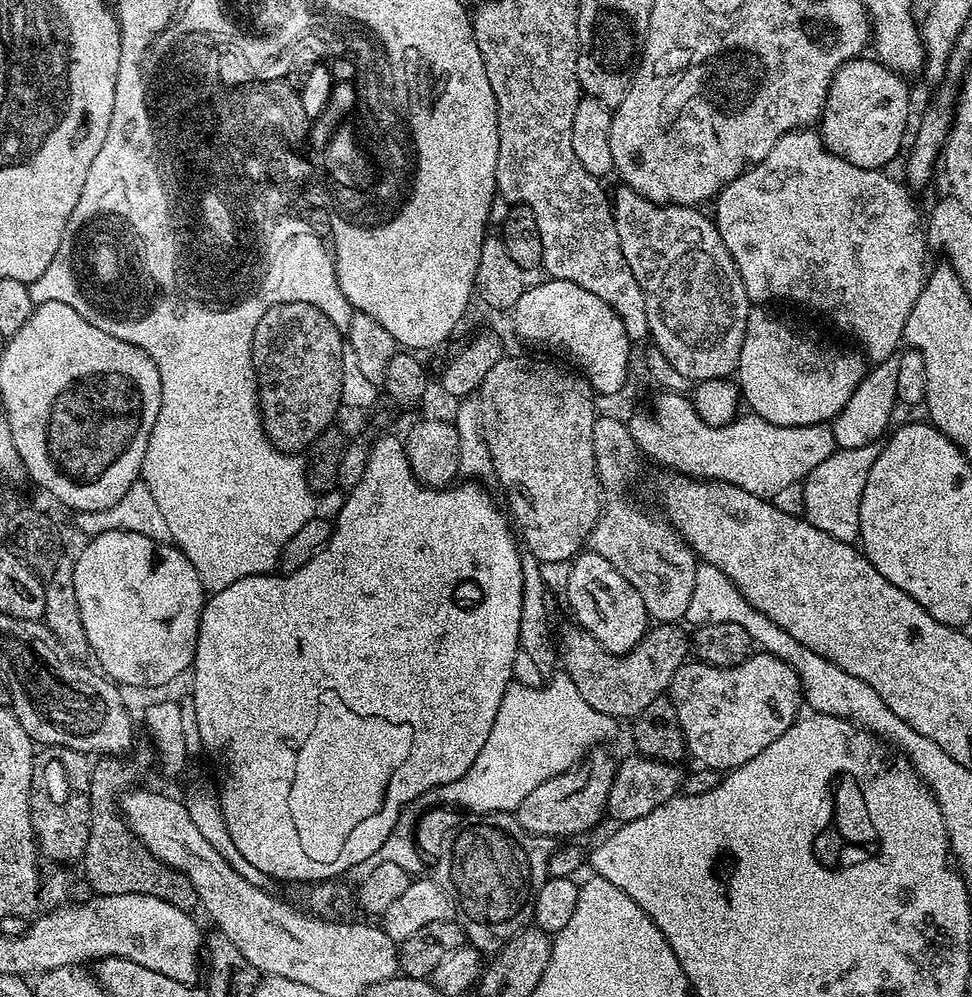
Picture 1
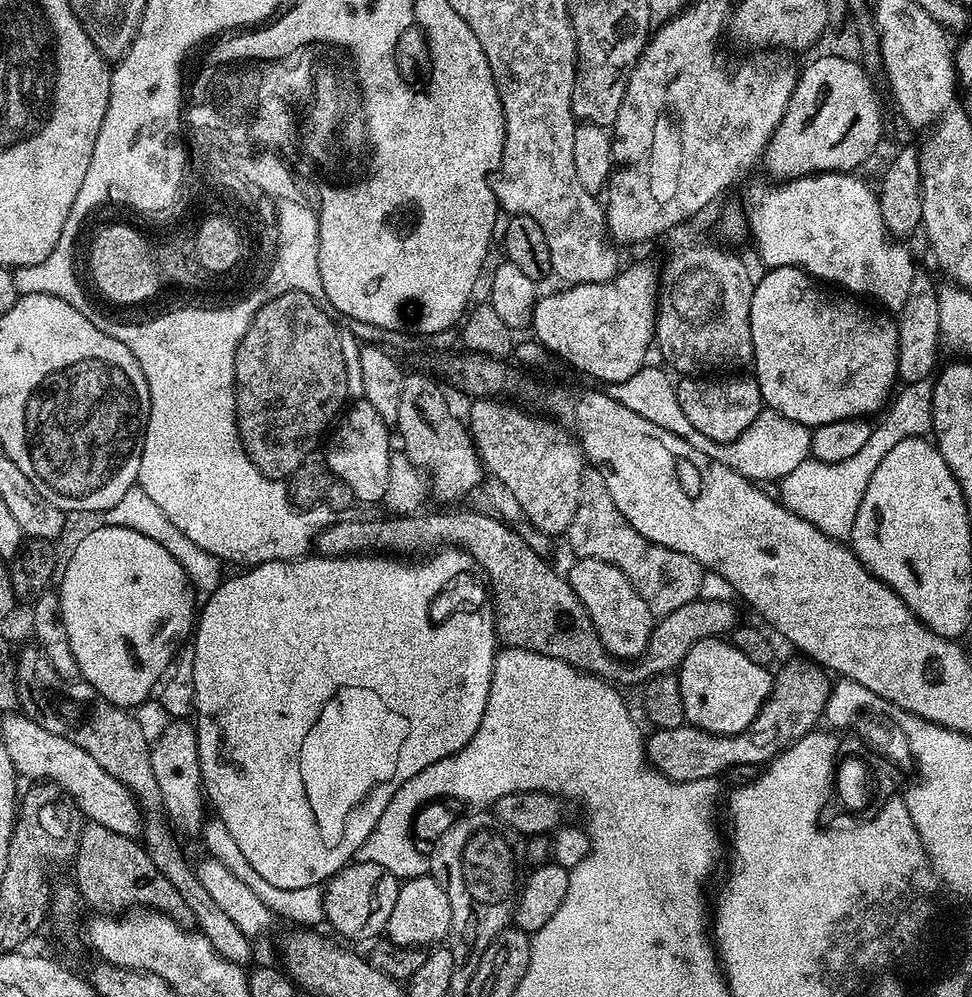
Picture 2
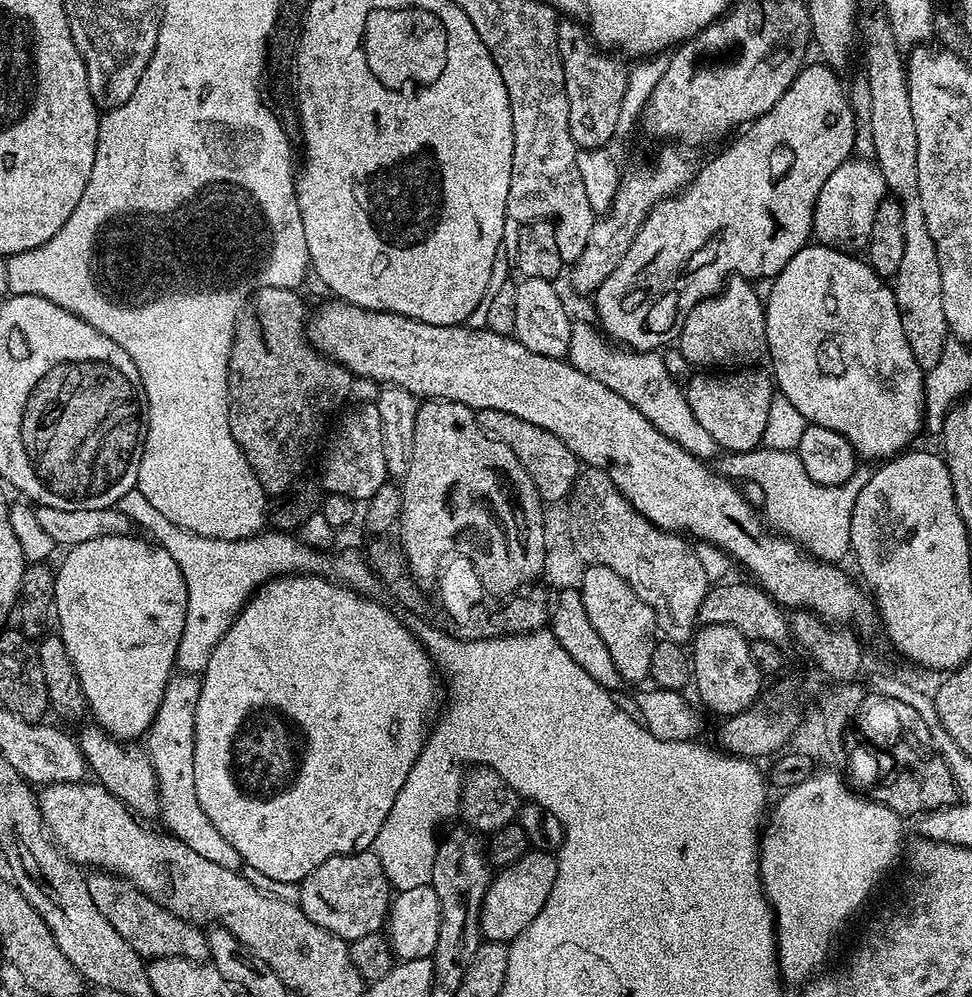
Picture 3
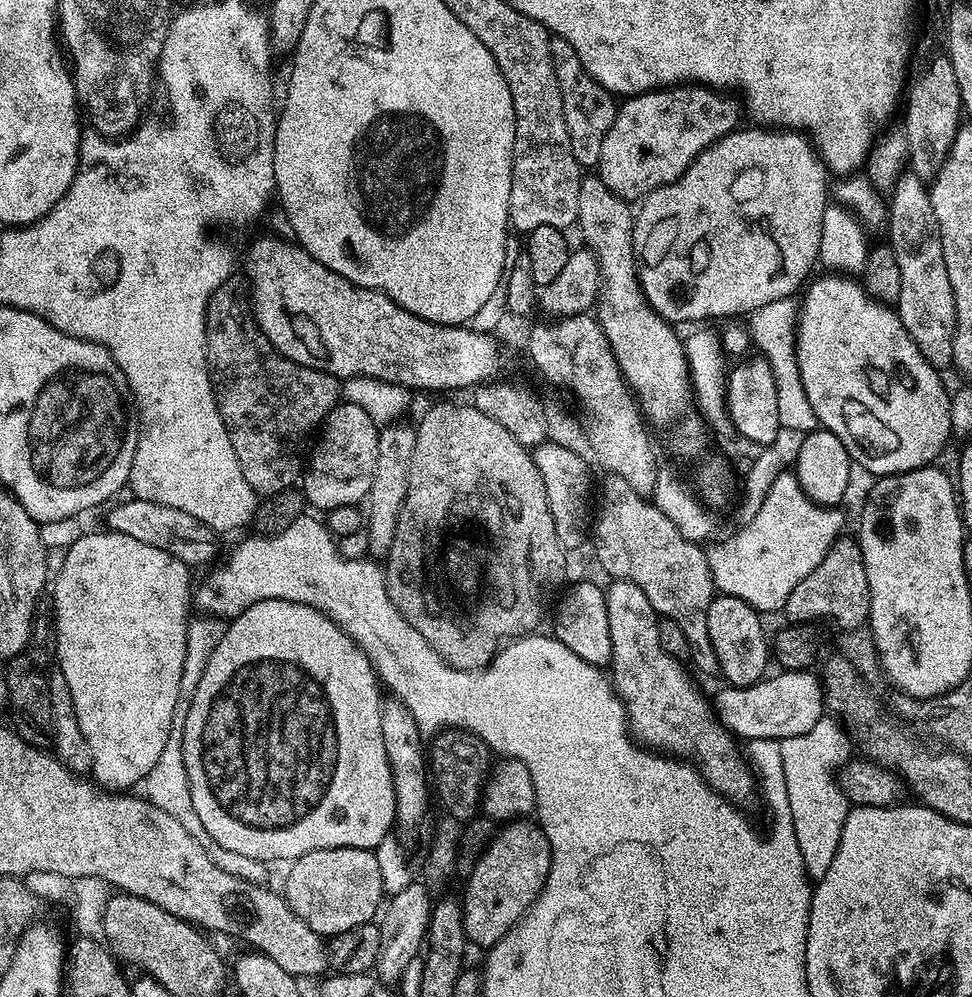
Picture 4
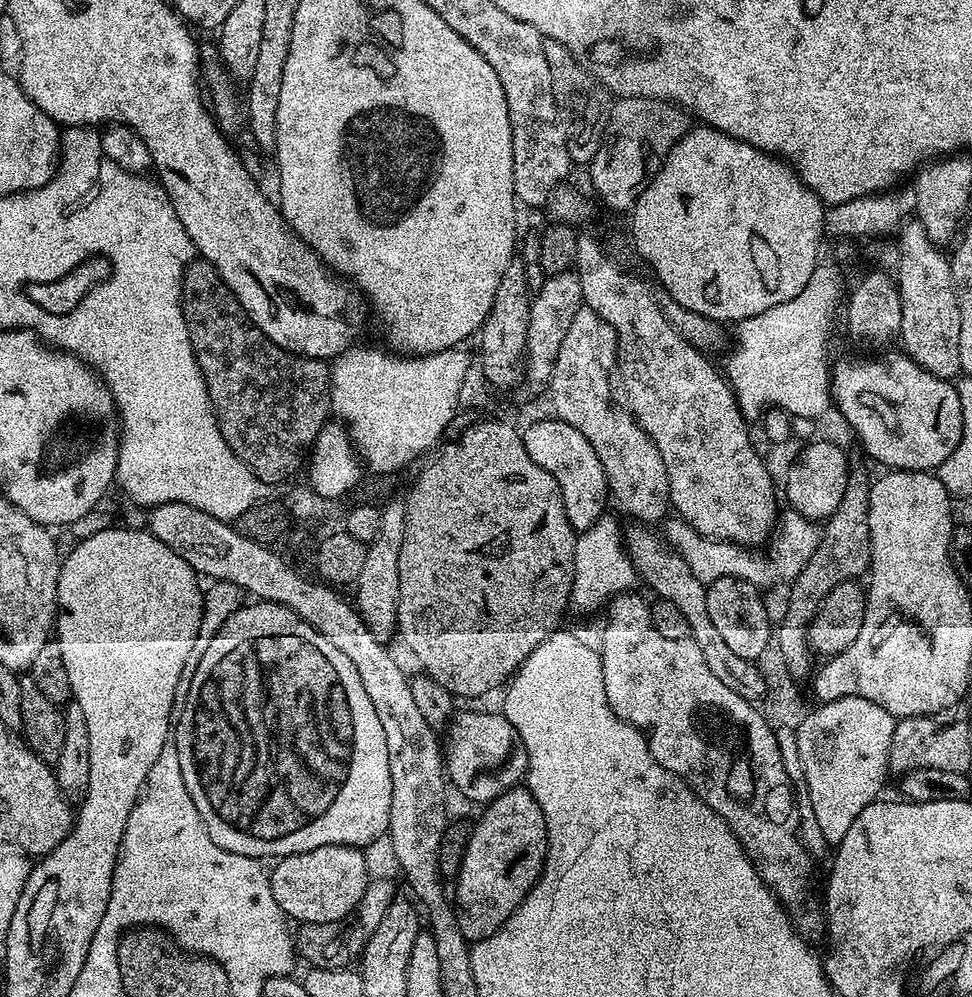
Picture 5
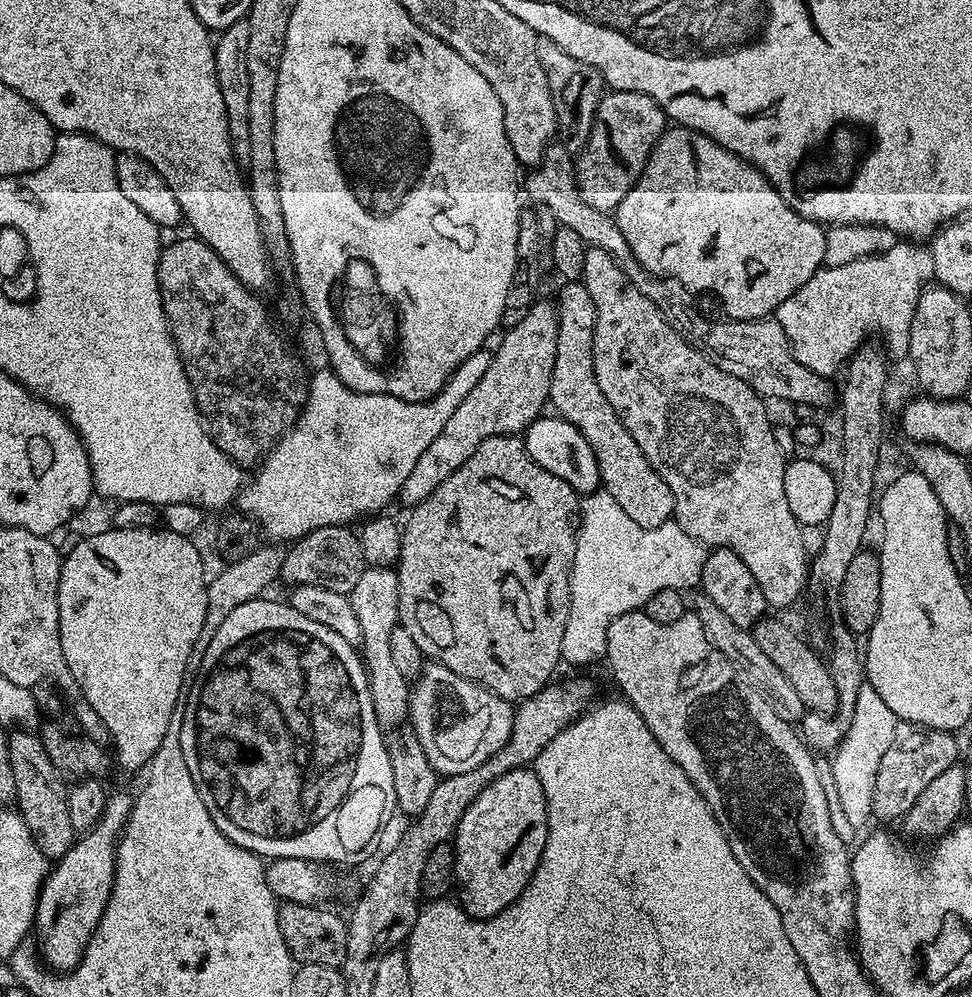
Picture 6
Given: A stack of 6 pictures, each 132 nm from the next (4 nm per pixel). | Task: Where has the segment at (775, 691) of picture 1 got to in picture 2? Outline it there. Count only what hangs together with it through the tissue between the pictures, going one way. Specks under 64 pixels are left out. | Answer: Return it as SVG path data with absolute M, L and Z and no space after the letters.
M724 638L703 640L694 646L684 656L678 669L678 679L682 690L682 710L687 723L693 728L706 730L711 736L729 736L746 730L760 708L766 702L766 698L772 693L774 683L773 673L758 662L750 662L742 650L738 650L731 642Z

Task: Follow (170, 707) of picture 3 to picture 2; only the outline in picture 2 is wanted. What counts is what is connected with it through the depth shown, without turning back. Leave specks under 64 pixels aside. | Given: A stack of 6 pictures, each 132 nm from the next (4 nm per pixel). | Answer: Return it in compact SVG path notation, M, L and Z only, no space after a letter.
M176 718L164 728L160 737L155 737L151 745L152 765L154 766L154 778L158 778L158 790L163 811L168 811L169 816L176 822L175 827L184 832L199 833L206 821L206 798L203 794L202 781L200 779L200 755L198 754L198 738L196 737L196 725L184 718Z

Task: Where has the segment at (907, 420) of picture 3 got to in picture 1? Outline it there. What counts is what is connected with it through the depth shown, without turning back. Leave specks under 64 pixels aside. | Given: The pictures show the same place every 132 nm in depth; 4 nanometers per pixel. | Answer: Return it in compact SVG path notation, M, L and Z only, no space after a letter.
M752 306L749 310L741 360L735 371L735 375L740 376L738 385L743 403L752 407L749 408L751 415L761 416L766 422L774 422L774 426L828 424L847 406L856 393L856 387L863 382L866 375L865 357L856 350L843 352L840 348L823 348L822 345L807 340L786 321L771 316L768 310L764 306Z

